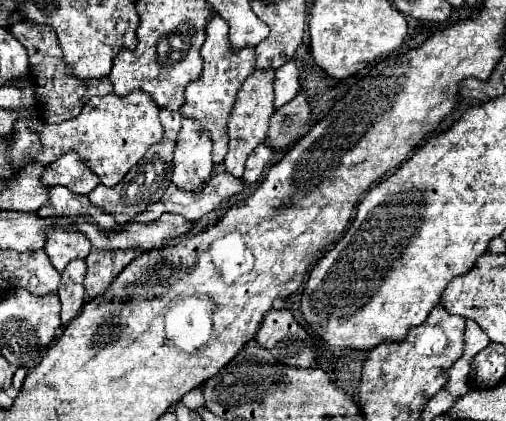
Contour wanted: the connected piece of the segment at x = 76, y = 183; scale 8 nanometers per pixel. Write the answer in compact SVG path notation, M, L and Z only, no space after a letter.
M66 153L58 161L46 165L40 179L46 187L62 185L78 195L88 195L96 185L100 185L96 175L88 173L84 165L80 165L80 157L76 157L76 153Z

